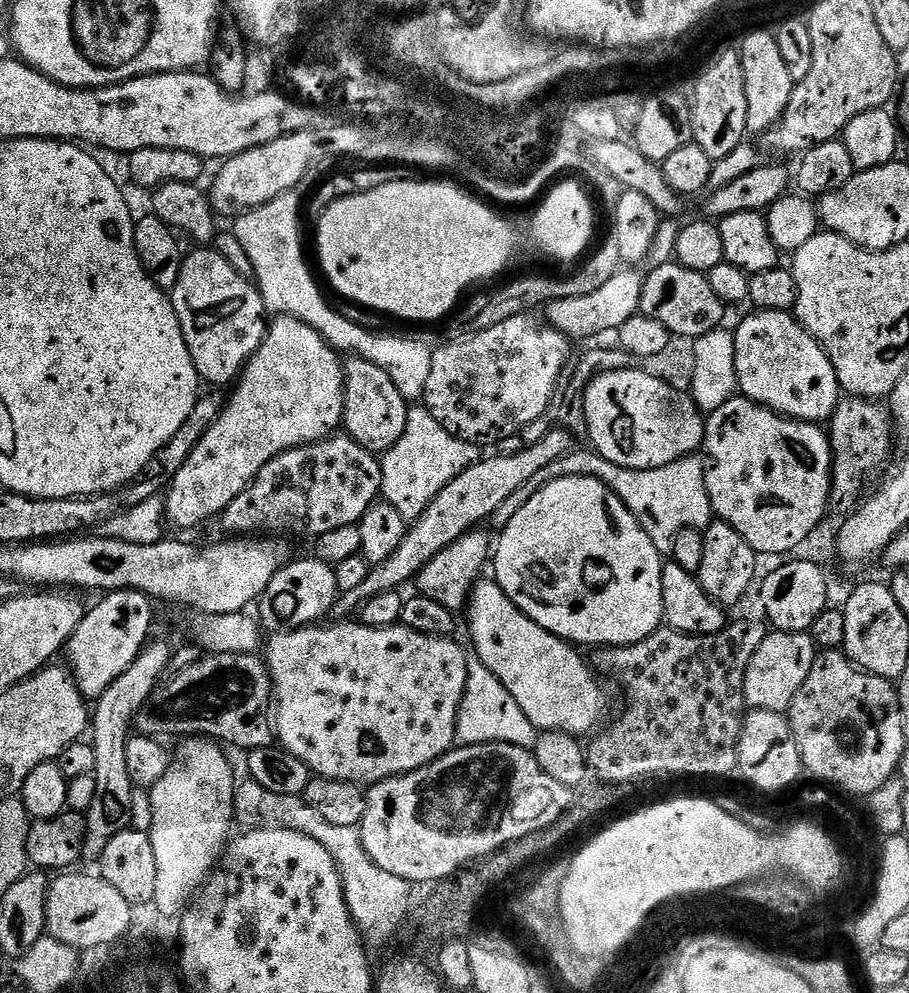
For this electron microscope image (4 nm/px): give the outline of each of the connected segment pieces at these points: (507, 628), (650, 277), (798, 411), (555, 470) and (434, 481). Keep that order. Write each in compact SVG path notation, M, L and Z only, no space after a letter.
M484 578L472 590L472 595L468 598L466 605L466 617L468 616L468 628L472 631L472 644L475 655L480 657L480 661L489 668L495 676L502 682L502 686L506 686L506 690L510 690L510 694L514 698L514 702L518 702L518 706L522 706L522 714L526 714L526 718L530 718L530 722L540 732L569 732L571 736L584 738L587 732L595 733L597 729L605 723L604 715L608 712L608 692L600 685L601 677L594 671L593 665L587 659L584 660L579 656L577 649L569 644L567 640L559 640L554 634L550 634L546 630L542 630L542 626L538 626L538 622L534 622L527 616L525 612L518 607L504 592L504 587L497 584L495 579Z
M671 262L649 271L644 277L643 286L639 311L654 318L654 322L662 322L673 337L705 336L725 323L726 305L711 289L709 277L703 272L695 272L683 268L678 262Z
M787 312L751 313L734 328L736 345L734 346L734 362L736 363L736 383L739 391L749 400L771 408L773 412L790 420L807 420L810 424L831 421L836 407L842 399L842 389L834 366L824 352L824 347L814 339L795 315Z
M573 450L558 462L546 466L546 470L534 474L534 478L530 478L530 482L526 482L526 486L522 486L522 490L514 493L496 511L495 519L500 522L508 521L535 492L542 490L542 486L549 484L552 480L563 476L593 476L602 481L611 492L620 496L620 501L634 514L636 521L644 527L661 557L671 557L674 538L682 530L687 528L703 530L712 523L714 513L706 486L706 464L699 455L693 454L670 466L662 466L654 470L630 470L602 458L595 450L587 451Z
M423 406L409 407L406 430L402 434L402 438L391 450L383 453L380 460L380 469L382 470L380 491L383 499L390 506L394 506L394 510L398 510L398 514L402 514L405 520L409 522L417 520L426 508L434 502L436 495L450 482L454 482L454 478L458 478L458 474L462 474L462 470L466 470L472 464L475 464L477 460L481 459L481 456L481 449L477 445L465 440L459 440L454 434L450 434L450 430L443 428L428 413L427 408Z

